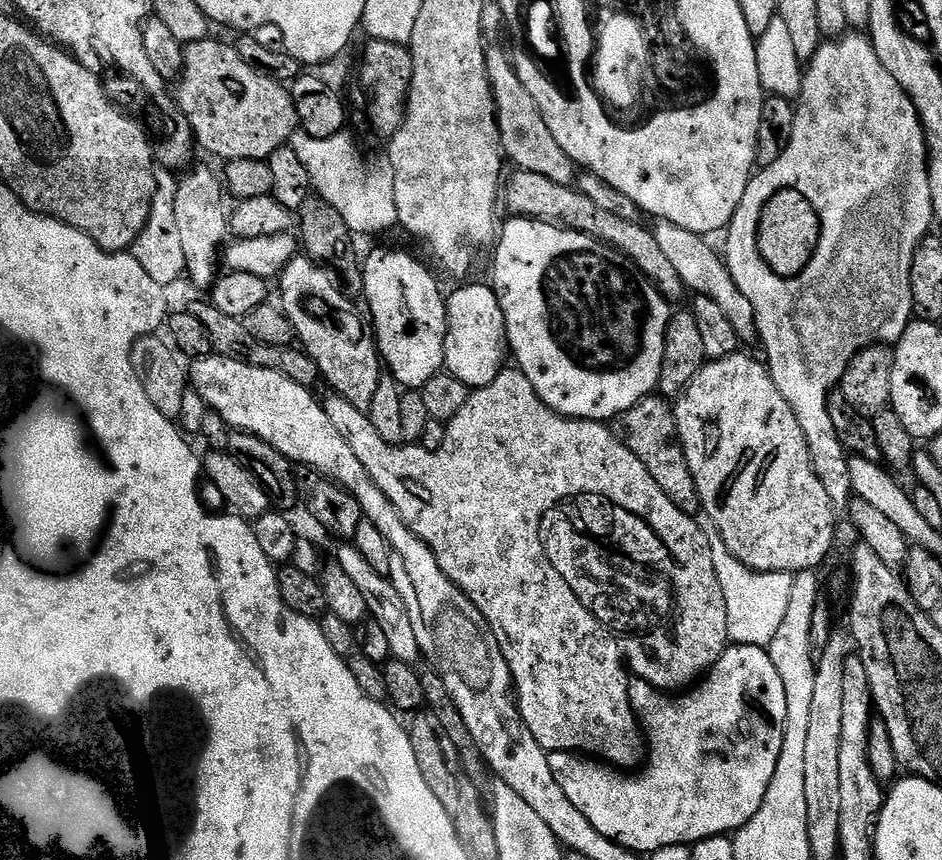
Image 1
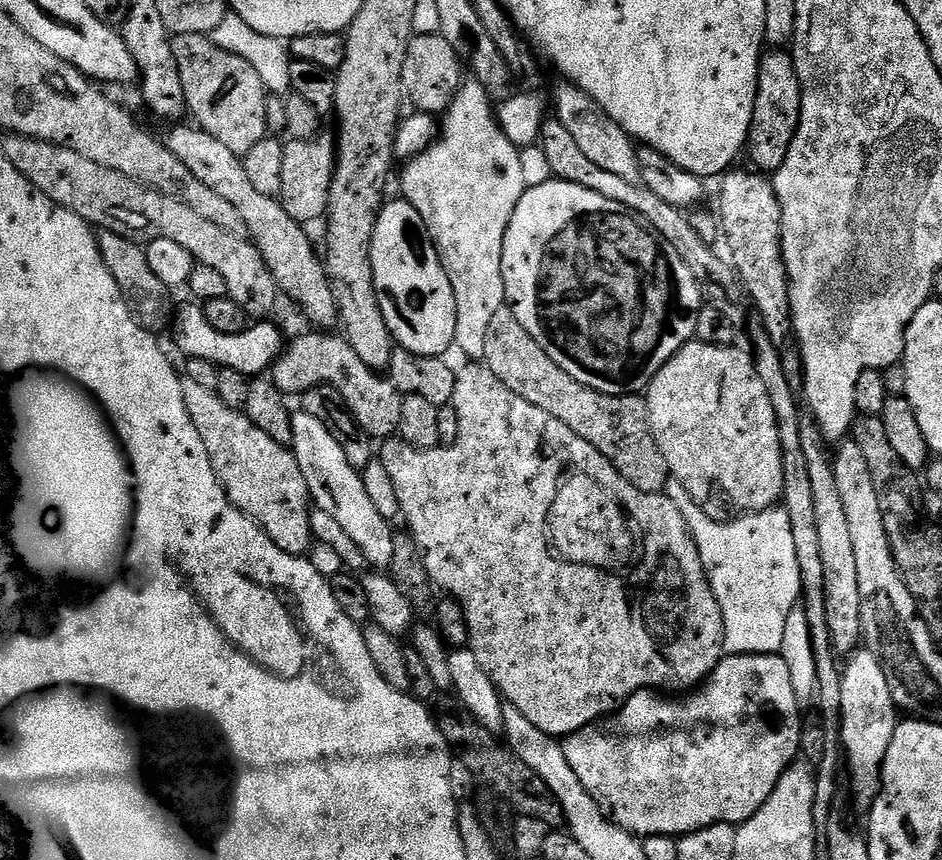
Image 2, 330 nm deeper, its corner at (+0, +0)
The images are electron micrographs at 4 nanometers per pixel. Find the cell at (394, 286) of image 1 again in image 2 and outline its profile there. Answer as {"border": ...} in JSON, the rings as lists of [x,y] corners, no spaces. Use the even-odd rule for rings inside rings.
{"border":[[[397,198],[397,200],[389,199],[384,207],[380,209],[380,216],[376,219],[376,229],[372,239],[372,273],[374,274],[374,286],[378,294],[378,302],[382,306],[382,314],[386,318],[386,326],[392,331],[393,341],[399,347],[410,350],[419,356],[443,357],[445,355],[444,351],[448,347],[451,349],[456,342],[456,299],[454,298],[454,290],[448,277],[449,272],[444,268],[444,264],[440,260],[440,254],[436,251],[436,246],[433,244],[431,236],[428,235],[428,227],[422,222],[422,214],[418,214],[418,210],[414,210],[414,206],[410,206],[408,200],[403,198]]]}

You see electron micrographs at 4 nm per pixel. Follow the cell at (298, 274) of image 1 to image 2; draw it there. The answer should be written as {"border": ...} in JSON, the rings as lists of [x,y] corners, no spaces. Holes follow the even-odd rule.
{"border":[[[199,126],[192,128],[176,128],[169,136],[166,136],[168,149],[194,174],[214,190],[214,194],[227,198],[238,206],[238,214],[248,227],[248,234],[253,244],[262,254],[266,266],[272,271],[272,277],[276,280],[277,289],[284,292],[304,311],[304,316],[309,320],[309,325],[319,326],[328,330],[338,320],[336,311],[336,296],[332,293],[332,284],[328,280],[326,264],[323,259],[316,257],[312,249],[312,240],[307,236],[305,229],[280,205],[279,199],[275,196],[258,194],[258,189],[250,182],[244,169],[244,162],[241,157],[236,156],[231,150],[222,146],[218,138],[206,134]]]}

